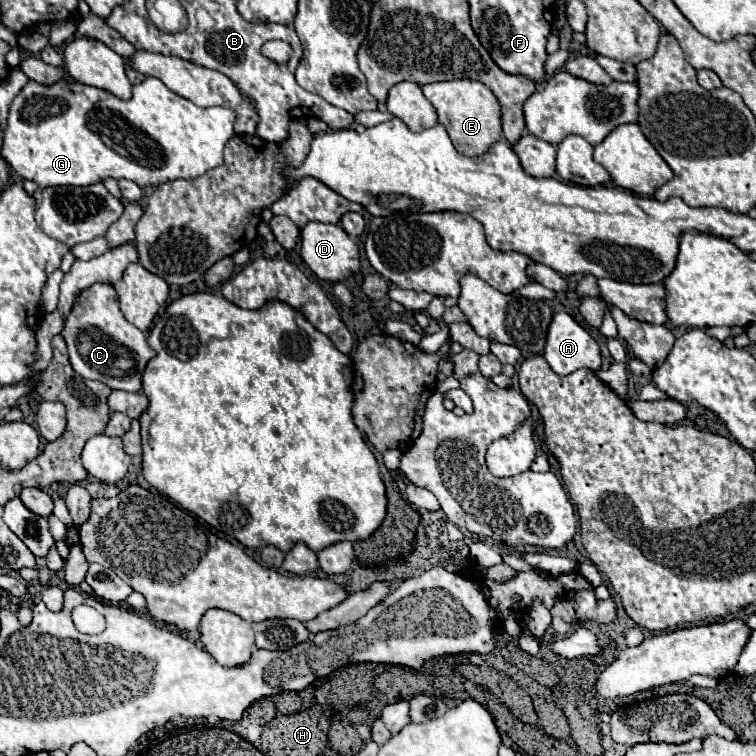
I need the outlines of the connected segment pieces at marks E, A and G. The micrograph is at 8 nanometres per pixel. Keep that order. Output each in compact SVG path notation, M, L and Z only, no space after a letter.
M451 80L425 84L423 96L433 104L439 124L447 128L453 146L465 156L479 156L489 150L493 142L501 138L501 114L495 94L477 80Z
M567 312L553 316L543 356L559 376L567 376L579 368L601 368L599 344Z
M145 78L141 84L135 84L131 100L121 100L121 98L117 98L115 94L111 94L111 92L107 92L103 88L87 86L87 84L81 84L81 82L59 80L59 82L51 84L51 86L45 86L45 84L29 80L27 86L11 102L11 108L9 108L9 126L7 126L5 136L3 136L1 154L3 154L3 158L9 162L9 166L21 178L35 180L39 184L39 188L43 188L43 186L87 186L87 184L103 182L109 176L115 178L115 180L127 178L127 180L133 180L135 184L139 184L141 188L145 188L145 186L157 186L161 182L169 182L169 180L175 180L175 178L195 178L195 176L201 176L203 172L207 172L207 170L223 164L223 148L225 148L227 140L235 134L233 132L233 124L235 124L235 112L233 110L223 108L223 106L199 108L193 102L189 102L189 100L181 98L179 94L171 92L159 78Z

